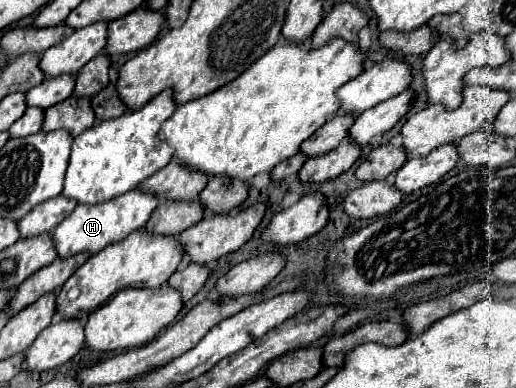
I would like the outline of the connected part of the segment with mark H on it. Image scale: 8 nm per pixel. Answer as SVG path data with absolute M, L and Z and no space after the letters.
M131 190L121 194L115 202L107 202L107 206L77 206L55 230L53 230L53 244L57 250L57 258L71 258L79 252L87 252L89 256L101 252L109 244L117 244L125 240L131 232L141 230L151 212L157 208L159 198L151 194L143 194L139 190Z

